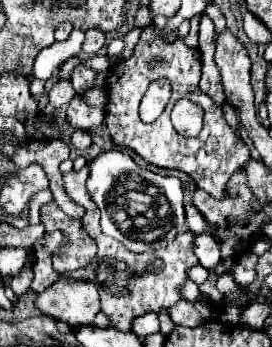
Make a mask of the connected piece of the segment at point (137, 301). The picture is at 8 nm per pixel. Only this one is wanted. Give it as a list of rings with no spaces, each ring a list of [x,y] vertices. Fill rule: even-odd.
[[[87,166],[79,172],[67,172],[63,174],[63,188],[67,196],[85,208],[85,214],[81,218],[83,230],[95,240],[97,254],[93,262],[73,274],[75,280],[89,280],[97,286],[101,296],[101,312],[105,312],[111,320],[111,324],[119,330],[131,330],[131,320],[137,316],[143,316],[147,312],[161,312],[163,308],[173,306],[181,296],[177,294],[177,288],[187,280],[187,270],[197,264],[197,258],[193,258],[193,234],[181,232],[171,244],[167,244],[163,250],[147,250],[143,254],[129,252],[121,242],[107,238],[99,228],[99,214],[97,206],[89,202],[89,194],[85,190],[85,178],[89,176]]]

